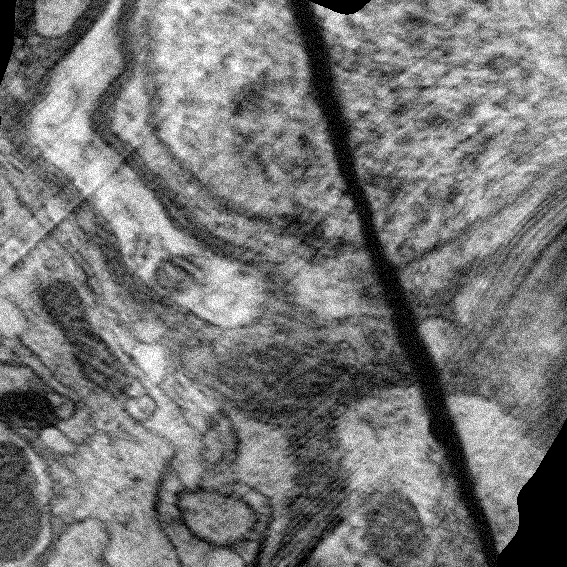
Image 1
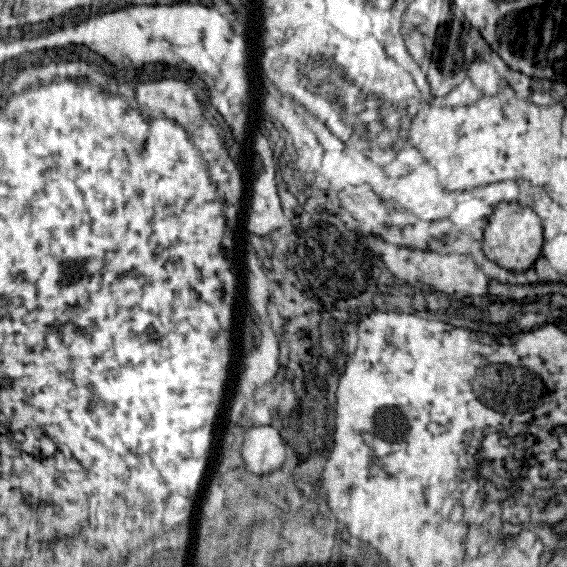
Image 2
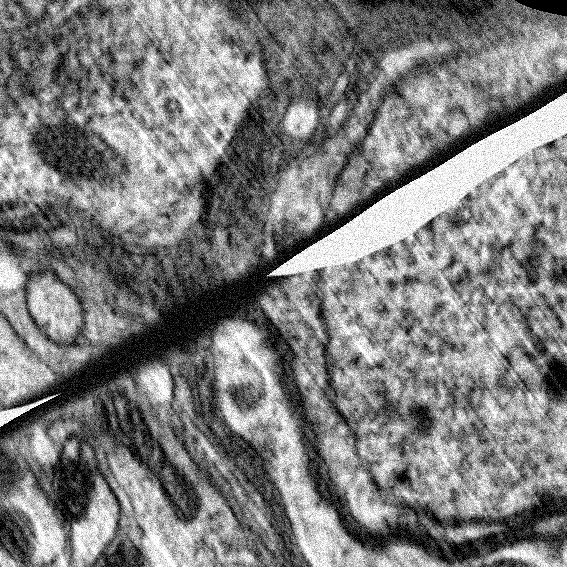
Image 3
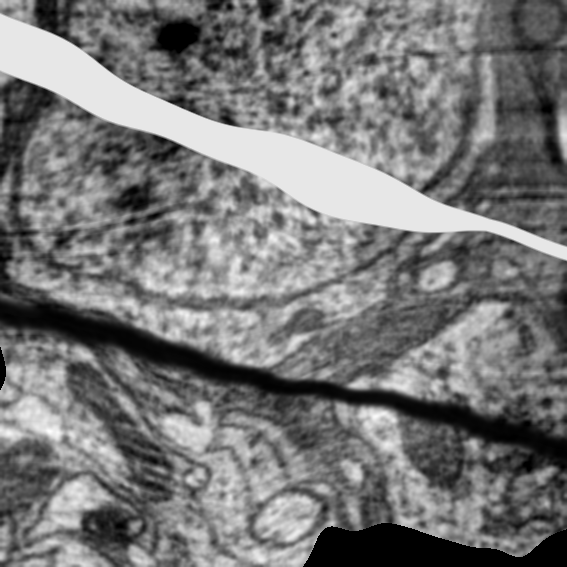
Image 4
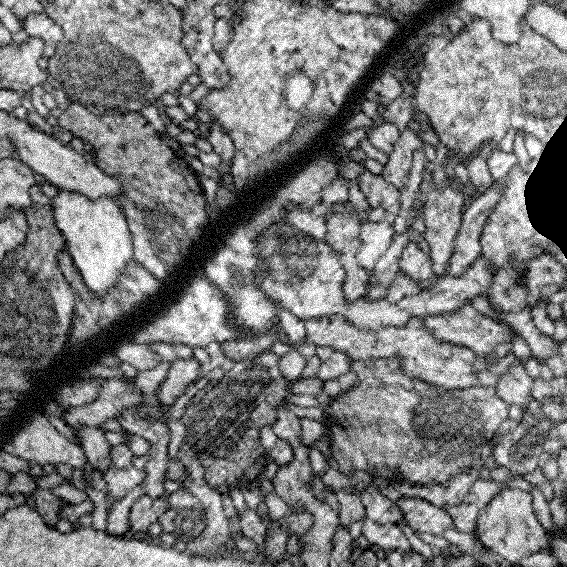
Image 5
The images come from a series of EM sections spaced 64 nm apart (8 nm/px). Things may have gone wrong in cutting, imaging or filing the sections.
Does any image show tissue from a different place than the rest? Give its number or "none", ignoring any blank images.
5

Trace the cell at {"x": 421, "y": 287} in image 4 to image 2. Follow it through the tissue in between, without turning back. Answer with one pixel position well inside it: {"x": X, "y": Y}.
{"x": 264, "y": 449}

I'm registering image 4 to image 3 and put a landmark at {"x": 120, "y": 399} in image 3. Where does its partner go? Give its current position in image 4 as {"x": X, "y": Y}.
{"x": 166, "y": 469}

